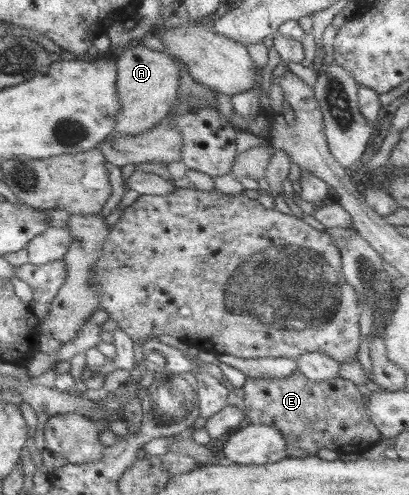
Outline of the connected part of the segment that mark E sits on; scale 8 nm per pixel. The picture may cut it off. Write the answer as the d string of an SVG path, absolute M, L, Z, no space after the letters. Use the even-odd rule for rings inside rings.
M296 370L284 378L246 378L242 390L244 400L237 406L251 423L274 426L285 438L286 457L309 457L319 449L355 451L370 450L382 434L365 409L368 397L356 385L340 376L331 381L314 382Z

